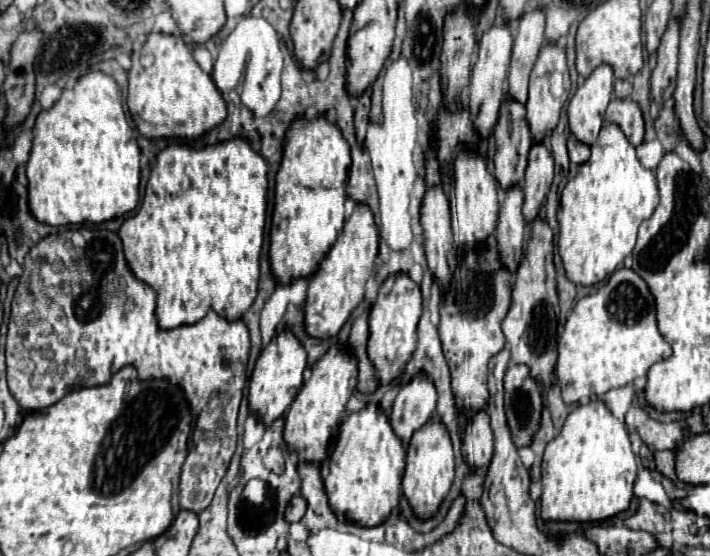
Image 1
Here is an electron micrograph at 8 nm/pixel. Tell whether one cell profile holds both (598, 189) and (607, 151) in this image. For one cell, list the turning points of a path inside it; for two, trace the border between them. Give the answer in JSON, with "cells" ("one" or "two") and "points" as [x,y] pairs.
{"cells":"one","points":[[612,182]]}

